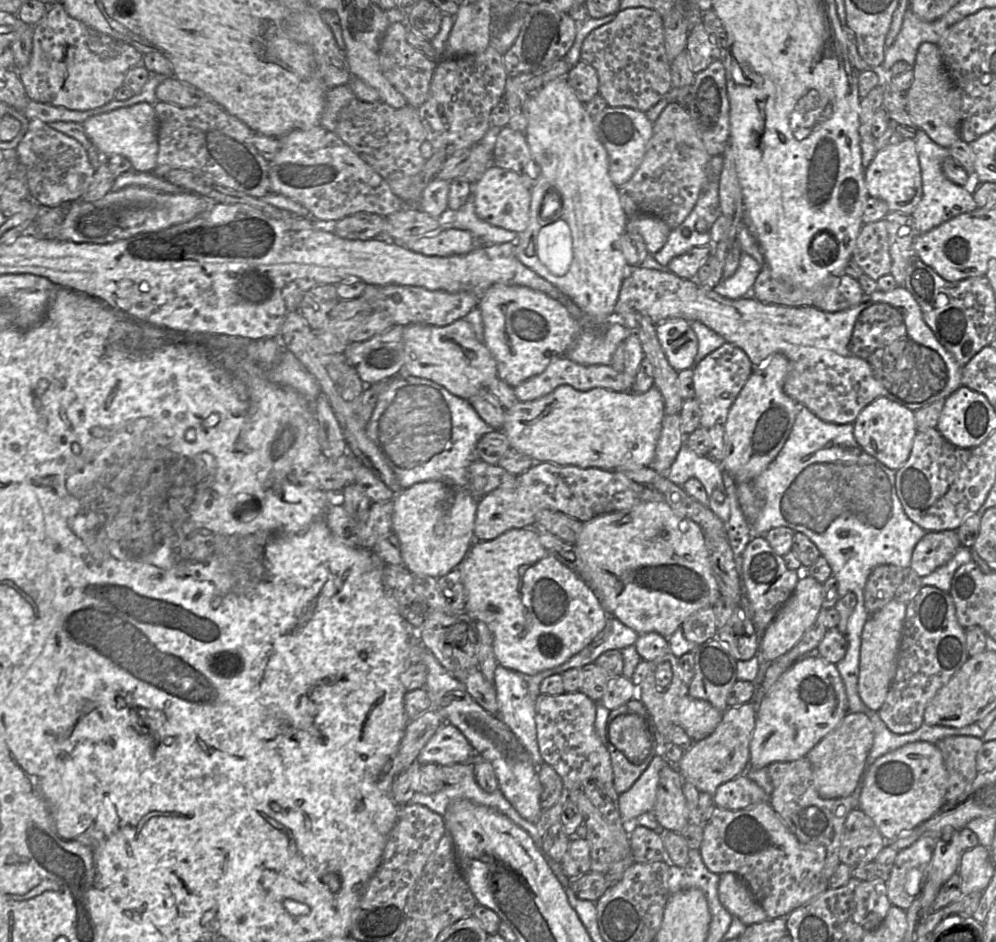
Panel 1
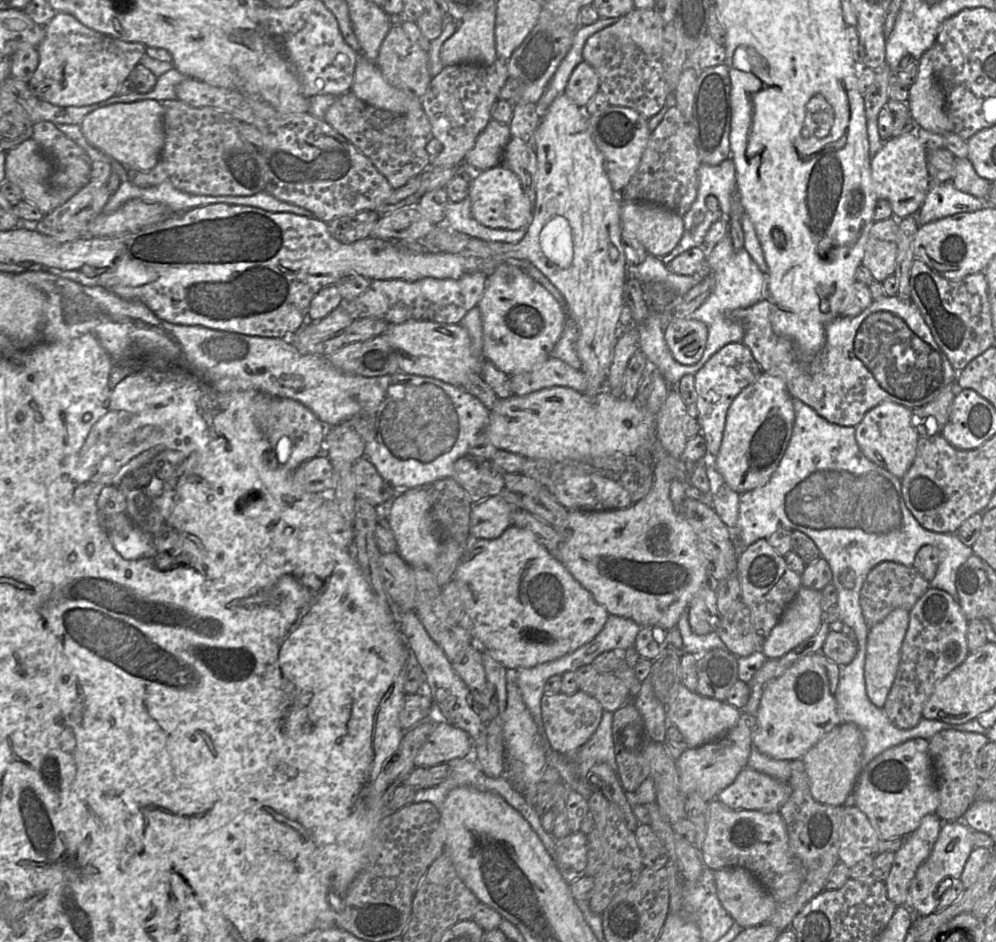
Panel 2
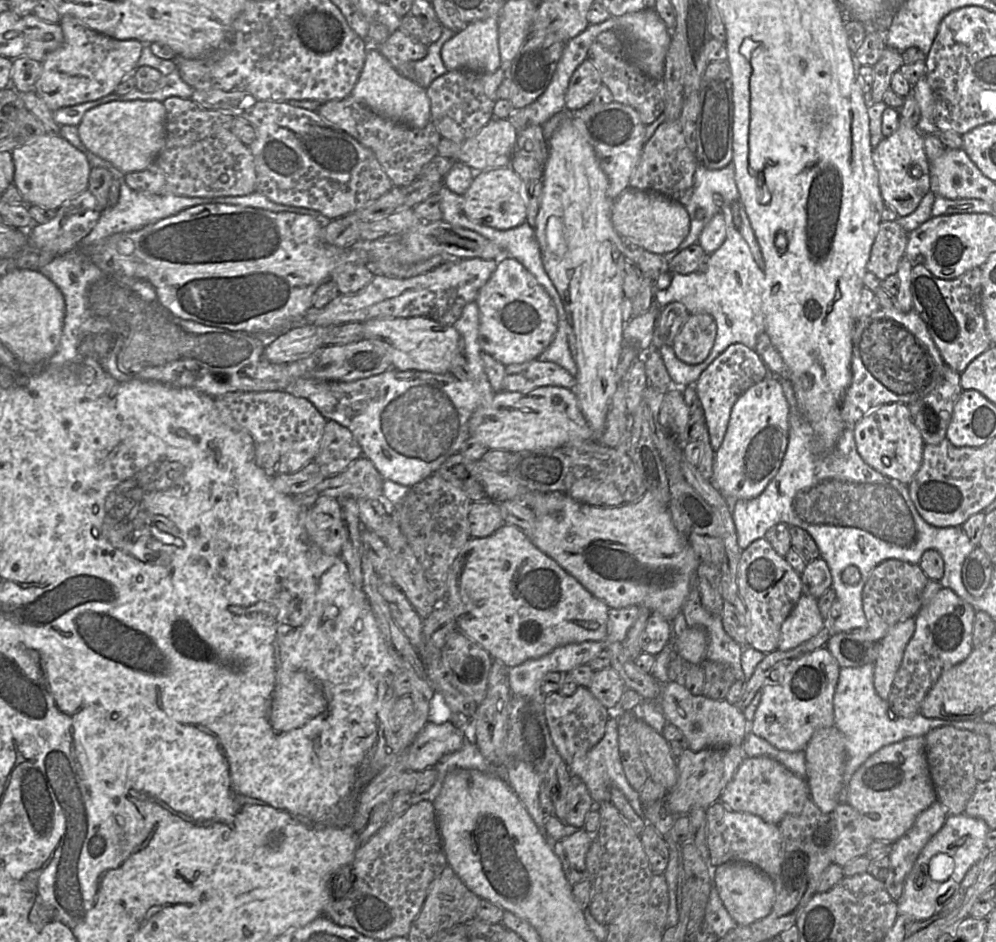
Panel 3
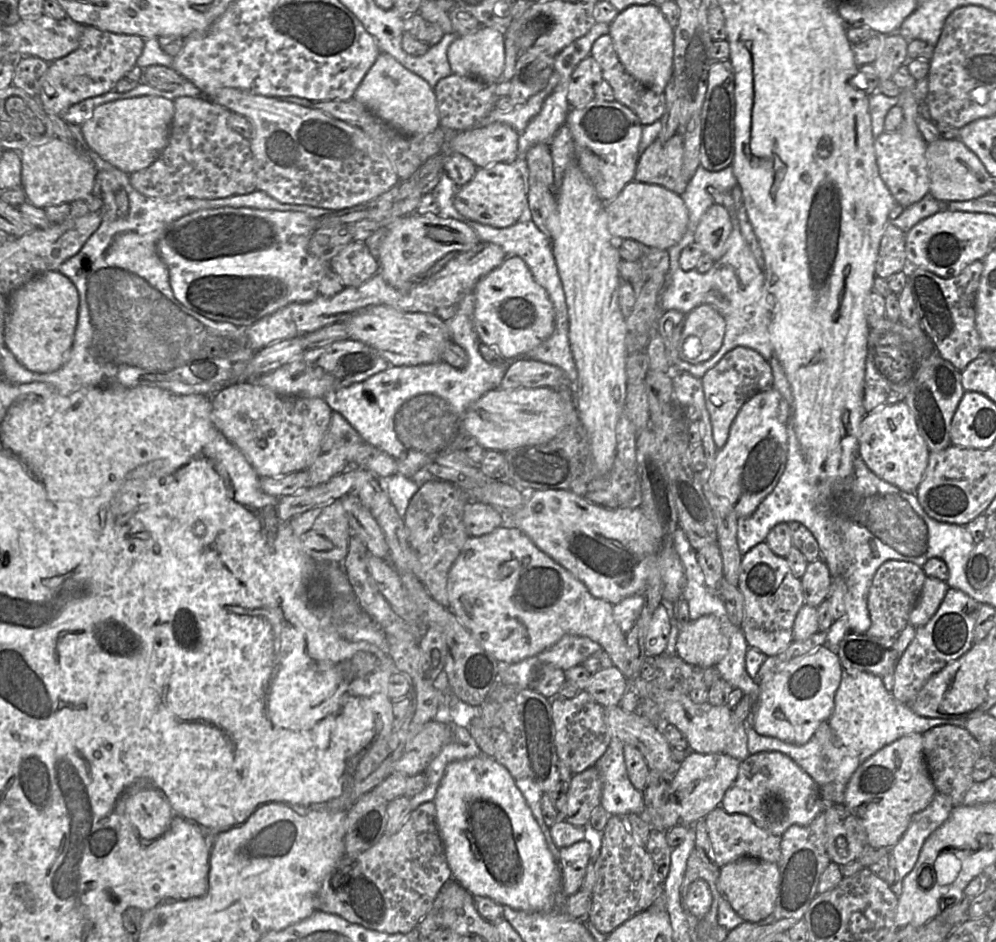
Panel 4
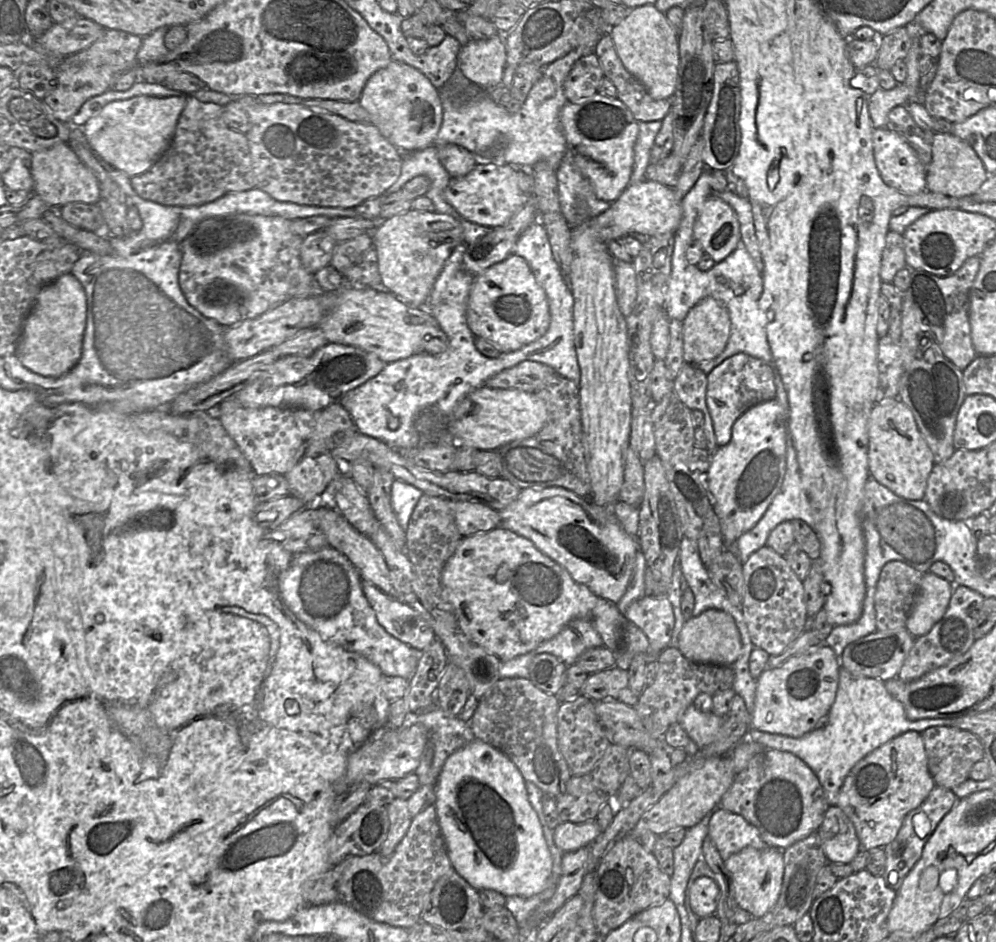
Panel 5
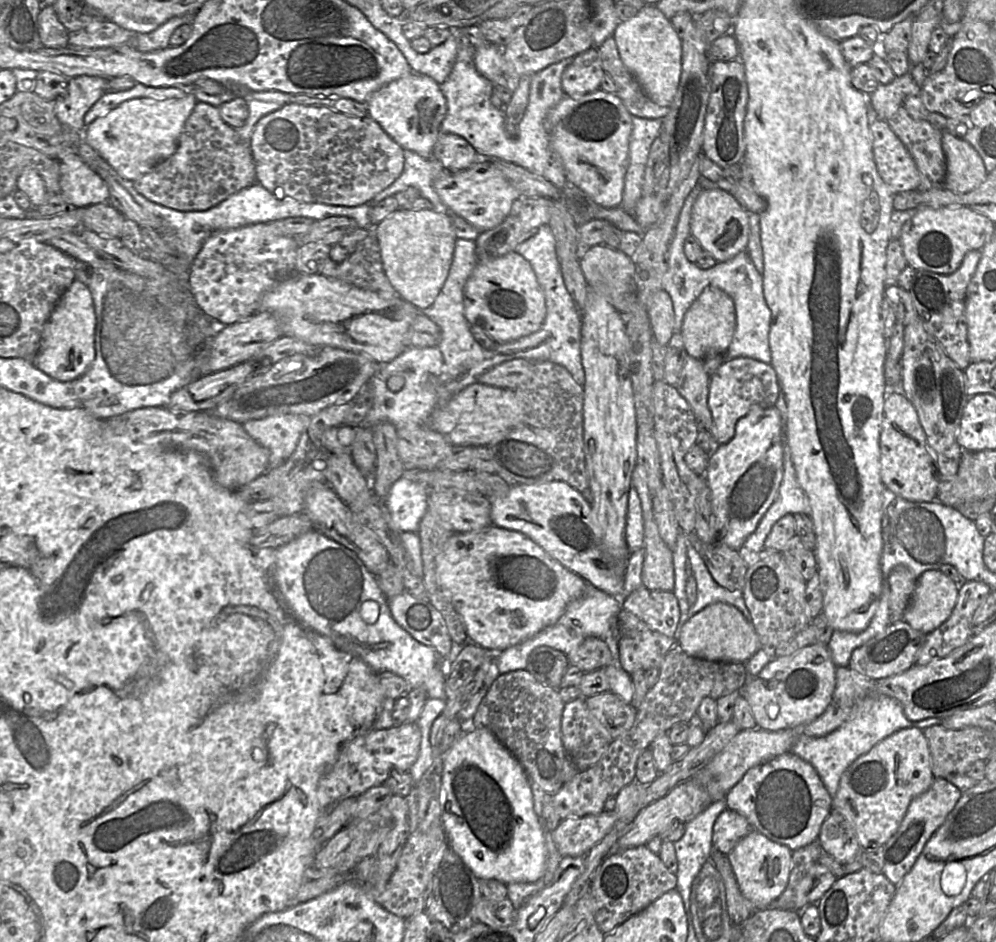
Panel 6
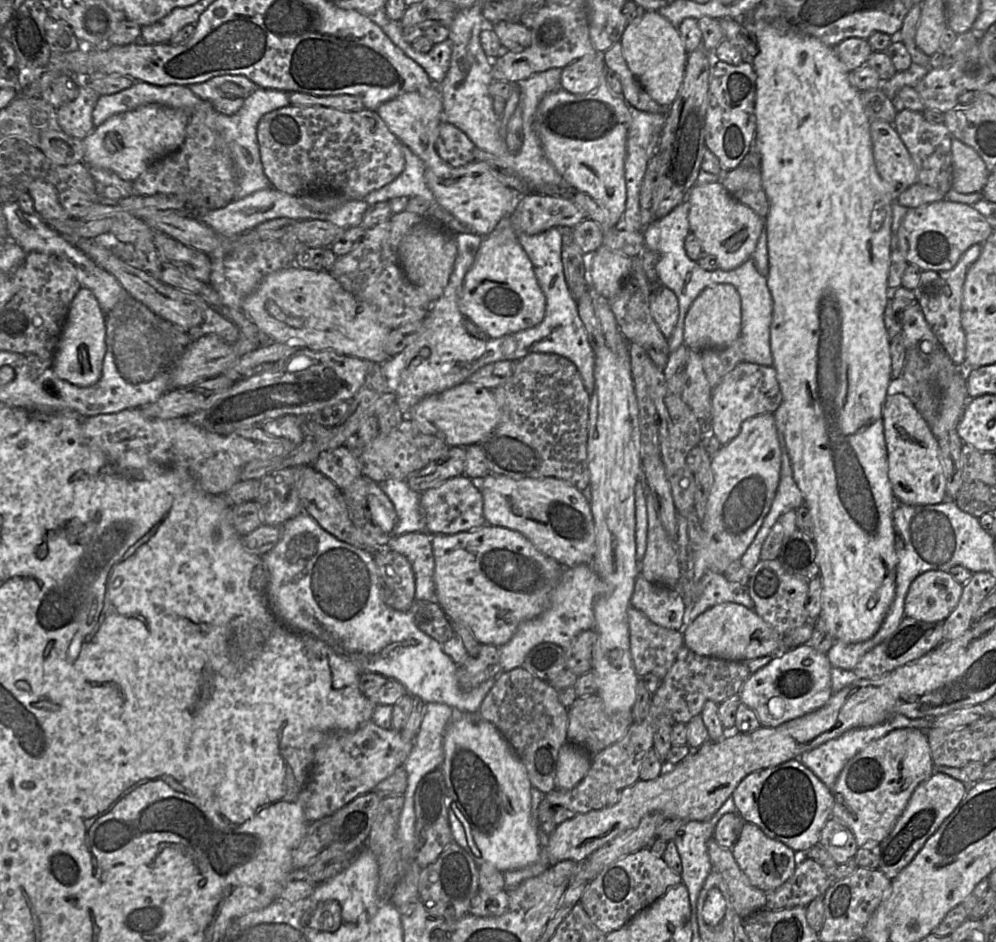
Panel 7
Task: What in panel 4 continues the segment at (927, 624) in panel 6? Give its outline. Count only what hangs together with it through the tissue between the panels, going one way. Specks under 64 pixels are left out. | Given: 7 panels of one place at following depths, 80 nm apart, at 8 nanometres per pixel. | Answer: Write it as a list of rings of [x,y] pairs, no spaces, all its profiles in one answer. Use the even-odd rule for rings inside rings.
[[[927,577],[920,596],[909,616],[909,624],[915,628],[924,626],[936,613],[948,589],[946,581]]]

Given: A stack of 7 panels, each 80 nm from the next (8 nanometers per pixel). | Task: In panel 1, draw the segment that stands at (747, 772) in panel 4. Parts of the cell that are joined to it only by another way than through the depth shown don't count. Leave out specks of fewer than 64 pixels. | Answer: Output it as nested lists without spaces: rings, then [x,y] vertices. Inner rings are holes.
[[[744,773],[721,784],[714,793],[713,800],[717,807],[738,811],[755,804],[768,803],[769,795]]]

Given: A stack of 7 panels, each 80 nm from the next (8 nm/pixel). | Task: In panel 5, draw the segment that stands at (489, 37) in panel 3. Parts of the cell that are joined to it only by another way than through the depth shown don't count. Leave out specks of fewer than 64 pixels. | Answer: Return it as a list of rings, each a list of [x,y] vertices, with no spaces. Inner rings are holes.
[[[498,32],[487,39],[472,38],[461,46],[457,67],[472,83],[486,90],[502,84],[506,66],[505,35]]]

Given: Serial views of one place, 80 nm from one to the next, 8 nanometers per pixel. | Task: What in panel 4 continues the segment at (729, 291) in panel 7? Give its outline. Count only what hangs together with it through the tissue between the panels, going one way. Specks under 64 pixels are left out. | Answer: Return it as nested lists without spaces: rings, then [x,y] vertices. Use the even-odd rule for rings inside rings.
[[[701,304],[686,315],[678,344],[679,358],[691,364],[709,360],[720,349],[726,323],[710,304]]]

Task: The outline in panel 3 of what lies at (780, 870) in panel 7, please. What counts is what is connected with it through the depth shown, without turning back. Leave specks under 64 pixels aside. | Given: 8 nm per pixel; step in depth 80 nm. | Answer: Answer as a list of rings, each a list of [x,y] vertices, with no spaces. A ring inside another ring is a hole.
[[[727,862],[714,868],[714,885],[726,910],[738,925],[749,925],[767,917],[775,901],[774,881],[755,866]]]

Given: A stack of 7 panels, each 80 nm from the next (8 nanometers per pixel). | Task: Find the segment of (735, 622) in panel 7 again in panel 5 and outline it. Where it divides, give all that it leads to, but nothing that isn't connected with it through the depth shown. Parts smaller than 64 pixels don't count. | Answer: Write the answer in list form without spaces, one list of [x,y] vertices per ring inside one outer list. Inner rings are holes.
[[[707,609],[686,621],[679,634],[677,648],[691,662],[732,666],[741,654],[742,644],[732,616],[720,610]]]

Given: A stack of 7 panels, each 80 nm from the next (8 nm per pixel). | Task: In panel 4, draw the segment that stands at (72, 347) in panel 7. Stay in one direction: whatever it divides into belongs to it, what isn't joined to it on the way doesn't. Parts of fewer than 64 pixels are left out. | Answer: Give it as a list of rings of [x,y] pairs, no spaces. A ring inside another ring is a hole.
[[[58,271],[41,273],[15,290],[8,300],[5,346],[19,363],[36,373],[51,373],[69,359],[78,320],[79,294],[73,282]]]

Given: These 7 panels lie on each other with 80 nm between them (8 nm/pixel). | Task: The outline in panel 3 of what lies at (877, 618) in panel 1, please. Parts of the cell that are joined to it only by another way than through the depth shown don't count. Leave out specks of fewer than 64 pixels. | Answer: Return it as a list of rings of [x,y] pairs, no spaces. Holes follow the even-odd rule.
[[[914,618],[893,626],[878,642],[874,665],[874,687],[880,698],[888,700],[895,675],[901,665],[904,650],[915,631]]]

